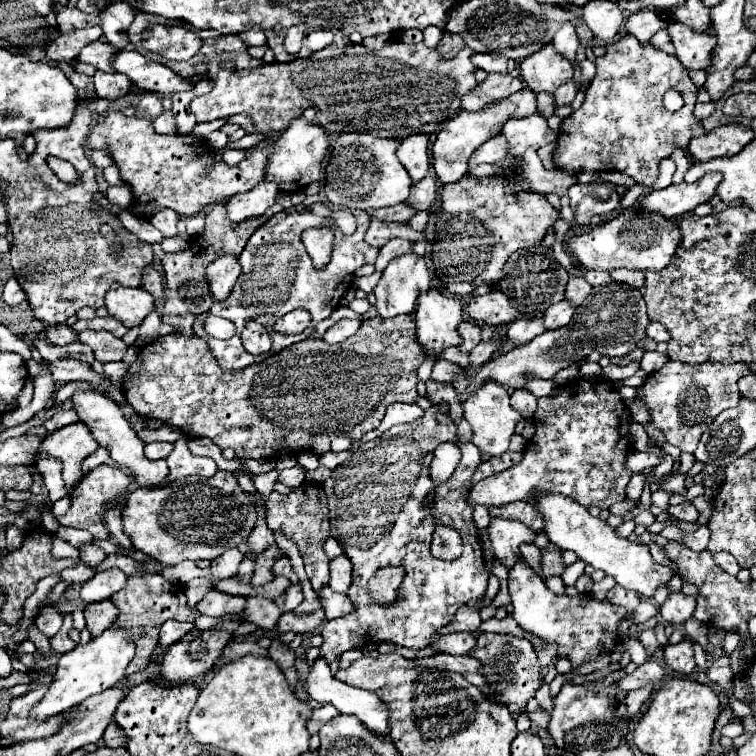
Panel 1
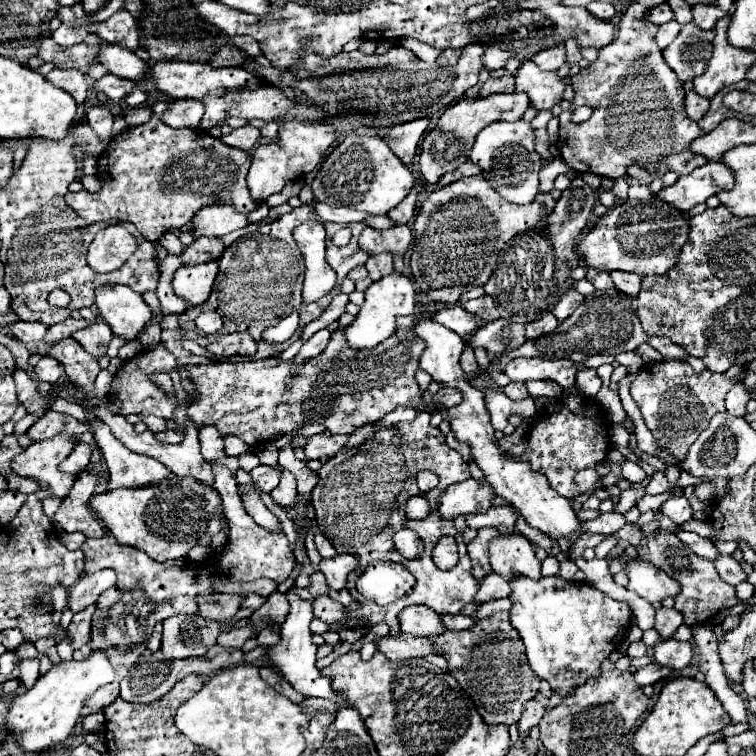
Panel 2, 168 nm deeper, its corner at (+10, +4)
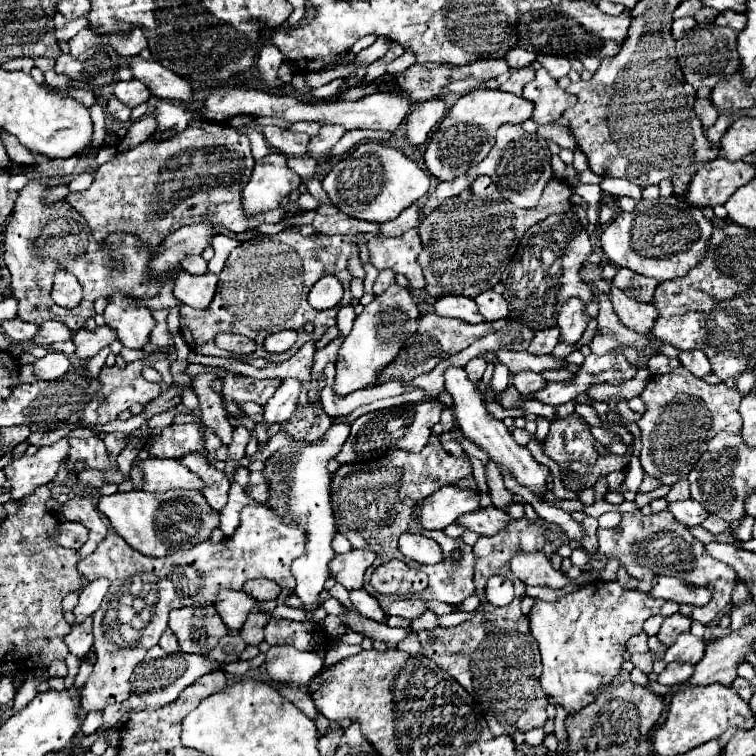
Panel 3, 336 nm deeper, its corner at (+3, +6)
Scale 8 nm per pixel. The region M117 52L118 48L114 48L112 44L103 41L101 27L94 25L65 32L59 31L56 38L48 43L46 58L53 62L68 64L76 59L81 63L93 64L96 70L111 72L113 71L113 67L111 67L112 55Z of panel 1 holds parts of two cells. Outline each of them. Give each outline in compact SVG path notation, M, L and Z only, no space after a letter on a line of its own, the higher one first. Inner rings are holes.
M98 25L70 31L59 31L53 41L48 43L46 58L53 62L70 63L84 45L103 39L102 29Z
M99 39L84 45L76 55L76 60L81 63L93 64L96 70L111 72L113 71L112 55L117 52L118 48Z

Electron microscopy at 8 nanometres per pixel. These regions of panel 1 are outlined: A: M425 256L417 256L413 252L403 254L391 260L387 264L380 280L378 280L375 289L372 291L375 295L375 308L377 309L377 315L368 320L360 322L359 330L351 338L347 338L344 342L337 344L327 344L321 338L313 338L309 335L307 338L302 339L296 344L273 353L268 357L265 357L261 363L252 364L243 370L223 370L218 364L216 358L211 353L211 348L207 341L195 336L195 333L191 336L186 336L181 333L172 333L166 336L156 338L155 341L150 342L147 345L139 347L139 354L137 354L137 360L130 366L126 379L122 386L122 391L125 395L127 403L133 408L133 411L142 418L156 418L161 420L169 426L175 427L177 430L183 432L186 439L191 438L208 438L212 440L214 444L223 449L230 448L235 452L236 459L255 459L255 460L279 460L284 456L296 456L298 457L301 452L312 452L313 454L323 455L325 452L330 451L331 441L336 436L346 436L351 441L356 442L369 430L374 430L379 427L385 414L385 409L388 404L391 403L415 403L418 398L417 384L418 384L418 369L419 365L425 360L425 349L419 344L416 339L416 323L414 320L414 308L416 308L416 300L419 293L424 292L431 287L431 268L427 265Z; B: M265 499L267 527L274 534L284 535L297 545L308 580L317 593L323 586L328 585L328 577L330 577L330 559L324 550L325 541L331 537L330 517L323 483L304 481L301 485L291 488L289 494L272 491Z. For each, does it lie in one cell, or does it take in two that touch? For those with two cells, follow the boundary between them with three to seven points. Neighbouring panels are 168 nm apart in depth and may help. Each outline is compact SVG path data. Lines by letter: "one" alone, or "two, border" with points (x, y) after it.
A: two, border (412, 314), (400, 313), (387, 317), (381, 314), (377, 315)
B: one

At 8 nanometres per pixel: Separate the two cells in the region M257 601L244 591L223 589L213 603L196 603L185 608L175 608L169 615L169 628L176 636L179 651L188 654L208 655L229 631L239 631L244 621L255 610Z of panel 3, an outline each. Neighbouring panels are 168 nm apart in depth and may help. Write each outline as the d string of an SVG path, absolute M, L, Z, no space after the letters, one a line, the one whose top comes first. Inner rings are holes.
M223 589L218 591L213 605L229 631L239 631L248 615L255 610L256 603L257 601L244 591Z
M213 603L175 608L169 615L169 628L178 640L179 651L199 655L208 655L229 633Z

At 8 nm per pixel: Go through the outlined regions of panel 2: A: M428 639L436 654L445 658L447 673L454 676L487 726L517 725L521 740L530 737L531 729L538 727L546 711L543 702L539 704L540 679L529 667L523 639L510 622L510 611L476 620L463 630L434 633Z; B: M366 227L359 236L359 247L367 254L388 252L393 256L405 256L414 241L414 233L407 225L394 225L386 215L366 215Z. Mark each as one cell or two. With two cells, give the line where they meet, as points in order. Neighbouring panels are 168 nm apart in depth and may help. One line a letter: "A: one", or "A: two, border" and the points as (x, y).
A: two, border (537, 698), (530, 699), (524, 705), (524, 710), (518, 719), (517, 725)
B: two, border (394, 225), (384, 229), (366, 227)

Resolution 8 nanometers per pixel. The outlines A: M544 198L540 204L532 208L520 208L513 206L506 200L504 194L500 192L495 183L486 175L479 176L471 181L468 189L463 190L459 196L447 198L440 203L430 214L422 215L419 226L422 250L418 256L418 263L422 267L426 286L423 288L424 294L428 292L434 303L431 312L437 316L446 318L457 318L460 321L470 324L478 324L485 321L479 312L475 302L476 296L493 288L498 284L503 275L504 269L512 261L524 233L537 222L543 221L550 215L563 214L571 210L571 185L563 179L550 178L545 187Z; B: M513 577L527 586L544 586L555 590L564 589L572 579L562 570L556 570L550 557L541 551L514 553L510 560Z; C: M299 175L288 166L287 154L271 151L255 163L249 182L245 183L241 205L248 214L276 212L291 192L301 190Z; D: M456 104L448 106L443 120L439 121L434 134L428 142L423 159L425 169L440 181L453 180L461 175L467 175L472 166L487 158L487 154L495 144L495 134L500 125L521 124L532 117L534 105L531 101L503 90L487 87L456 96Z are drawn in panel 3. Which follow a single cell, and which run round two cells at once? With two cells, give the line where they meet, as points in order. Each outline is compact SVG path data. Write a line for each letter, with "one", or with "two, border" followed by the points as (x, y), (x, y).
A: two, border (474, 299), (460, 294), (448, 294), (433, 300)
B: one
C: one
D: one

